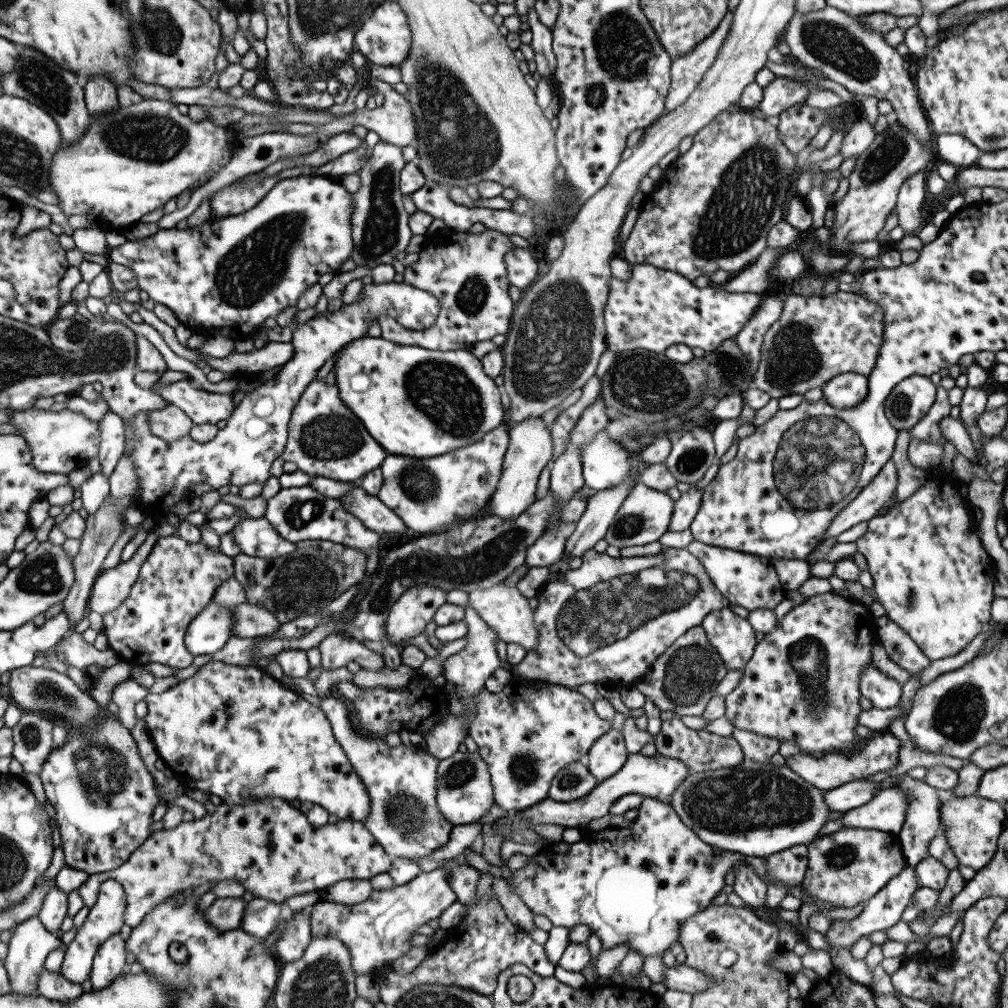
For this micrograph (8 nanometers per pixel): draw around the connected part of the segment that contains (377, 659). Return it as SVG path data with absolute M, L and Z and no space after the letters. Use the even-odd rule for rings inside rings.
M332 632L317 646L320 652L320 665L325 670L341 668L352 660L365 670L381 670L384 666L382 656L365 648L352 637L343 637L343 633Z

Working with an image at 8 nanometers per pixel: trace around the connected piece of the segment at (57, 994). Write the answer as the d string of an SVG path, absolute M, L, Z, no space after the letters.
M41 967L34 985L39 996L61 1002L73 1000L82 992L80 984L73 984L61 973L47 971L44 967Z

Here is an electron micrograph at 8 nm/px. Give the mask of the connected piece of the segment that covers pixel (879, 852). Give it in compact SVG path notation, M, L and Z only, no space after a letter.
M843 827L813 839L806 844L807 864L799 886L806 892L801 902L816 904L826 902L835 907L852 907L865 903L884 884L901 872L905 859L902 857L897 834Z

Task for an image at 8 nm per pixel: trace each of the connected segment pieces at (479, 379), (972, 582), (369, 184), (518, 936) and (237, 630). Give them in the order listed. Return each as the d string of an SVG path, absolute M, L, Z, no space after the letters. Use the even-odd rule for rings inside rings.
M364 335L362 338L353 340L337 351L336 359L332 369L334 374L334 385L338 390L338 397L342 403L363 423L365 430L377 441L377 444L383 448L387 454L412 456L416 459L431 458L439 456L446 452L453 452L456 448L474 444L476 440L487 431L495 428L503 420L503 407L499 401L499 390L493 383L493 379L485 376L480 360L475 358L467 349L464 350L447 350L447 351L427 351L417 346L402 346L393 342L383 340L380 337L370 337Z
M937 466L926 471L926 484L909 498L895 502L887 513L870 518L863 536L854 544L856 552L865 558L874 598L885 609L884 616L906 632L924 656L932 661L955 656L981 631L988 630L994 561L981 545L975 524L970 522L966 508L968 499L958 494L962 482L950 479L947 474L942 475L943 469Z
M380 140L373 146L370 157L357 172L360 187L354 194L356 201L353 219L354 247L349 255L349 259L356 266L372 269L377 264L389 264L395 258L395 254L403 252L412 236L408 225L408 215L403 209L402 195L398 189L398 178L405 163L401 148Z
M480 872L476 884L476 902L466 906L466 913L452 932L444 935L438 948L427 946L427 956L407 975L397 975L392 970L384 972L379 982L380 1001L386 1006L398 1004L400 996L419 984L442 984L458 986L484 995L486 998L494 991L500 970L509 964L524 964L537 976L551 976L554 967L547 960L542 945L533 942L527 931L512 924L503 913L501 905L491 888L489 875Z
M246 603L239 604L233 610L232 634L237 637L261 637L277 631L281 624L265 608Z

